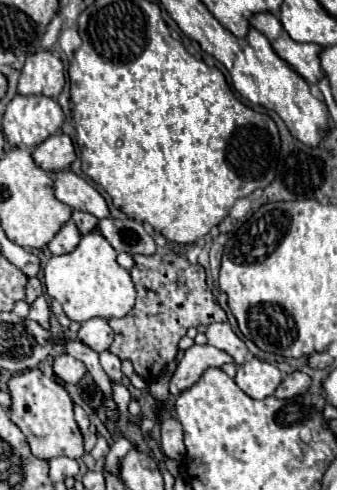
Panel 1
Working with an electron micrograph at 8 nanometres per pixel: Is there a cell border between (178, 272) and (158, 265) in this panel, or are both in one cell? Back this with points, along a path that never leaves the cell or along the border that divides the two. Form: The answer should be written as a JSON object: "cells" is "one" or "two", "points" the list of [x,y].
{"cells":"one","points":[[163,266]]}

